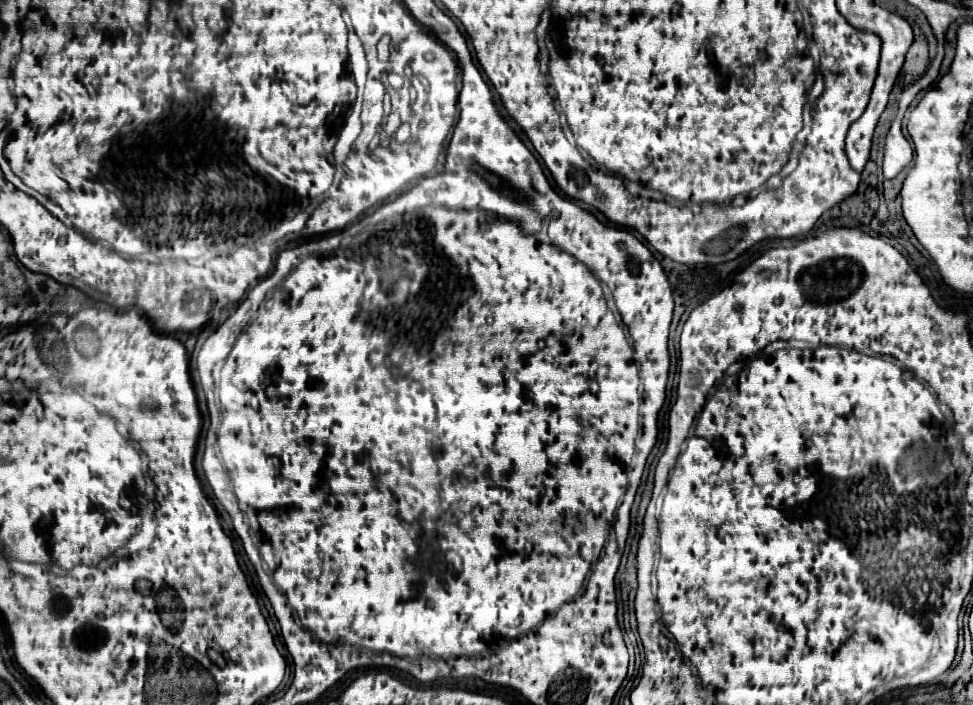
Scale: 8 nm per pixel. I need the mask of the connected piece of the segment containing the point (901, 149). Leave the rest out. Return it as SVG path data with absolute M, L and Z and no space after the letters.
M895 119L891 123L887 143L885 143L885 159L883 159L883 175L885 179L897 177L907 165L911 165L913 149L902 133L903 119Z

